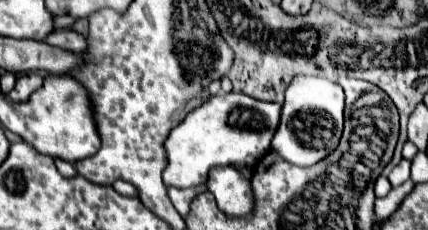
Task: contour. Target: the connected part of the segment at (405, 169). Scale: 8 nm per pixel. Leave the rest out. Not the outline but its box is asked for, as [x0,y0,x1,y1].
[388,160,410,186]

